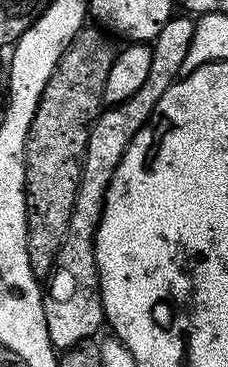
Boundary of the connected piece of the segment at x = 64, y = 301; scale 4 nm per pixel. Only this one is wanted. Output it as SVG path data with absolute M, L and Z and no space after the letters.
M172 16L168 21L164 22L158 36L151 41L150 73L146 75L142 88L138 88L138 92L134 92L134 96L130 96L130 100L122 100L101 109L100 115L96 118L96 123L88 130L88 143L86 144L86 152L84 153L84 161L80 172L78 192L74 200L74 212L70 212L70 224L66 228L64 243L60 245L56 264L53 266L51 275L46 282L46 297L44 298L46 328L48 329L52 345L57 351L69 350L77 346L80 341L91 339L93 336L98 335L96 333L99 332L100 326L102 330L102 327L105 325L104 305L100 299L102 283L100 281L100 273L98 272L98 264L96 263L96 233L102 220L104 201L106 200L106 192L110 188L110 180L114 176L114 172L118 168L126 148L130 148L136 133L152 119L154 108L158 108L158 100L162 100L162 95L166 93L166 88L174 85L176 79L181 77L184 70L186 52L190 52L190 44L194 40L197 23L191 17L180 17L184 18Z

